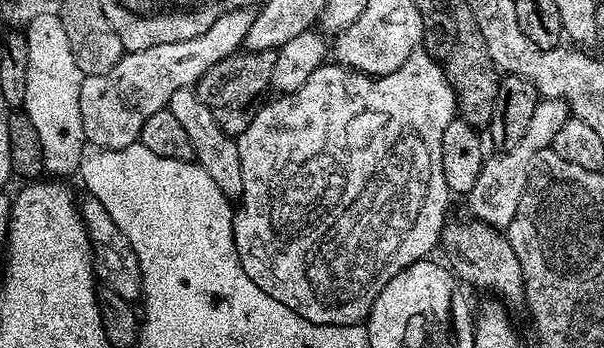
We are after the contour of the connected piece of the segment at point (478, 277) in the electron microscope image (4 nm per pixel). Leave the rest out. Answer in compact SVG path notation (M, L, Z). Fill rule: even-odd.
M464 222L451 223L442 235L443 249L453 250L460 254L460 263L454 266L454 273L461 283L473 282L476 286L493 286L505 306L518 308L524 306L524 277L522 264L518 264L518 256L514 256L514 248L503 233L484 232L481 238L476 238L472 230ZM496 234L496 235L492 235Z

